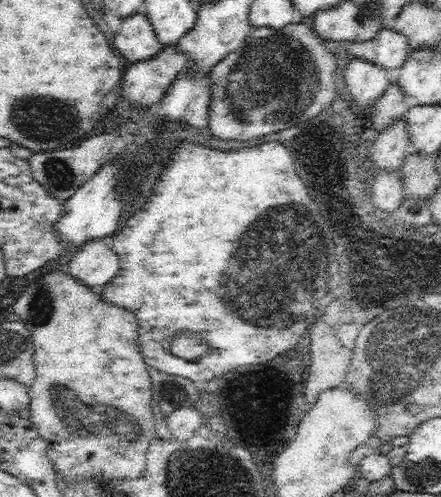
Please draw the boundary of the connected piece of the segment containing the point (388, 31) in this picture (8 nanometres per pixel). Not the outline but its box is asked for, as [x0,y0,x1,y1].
[346,27,410,74]

